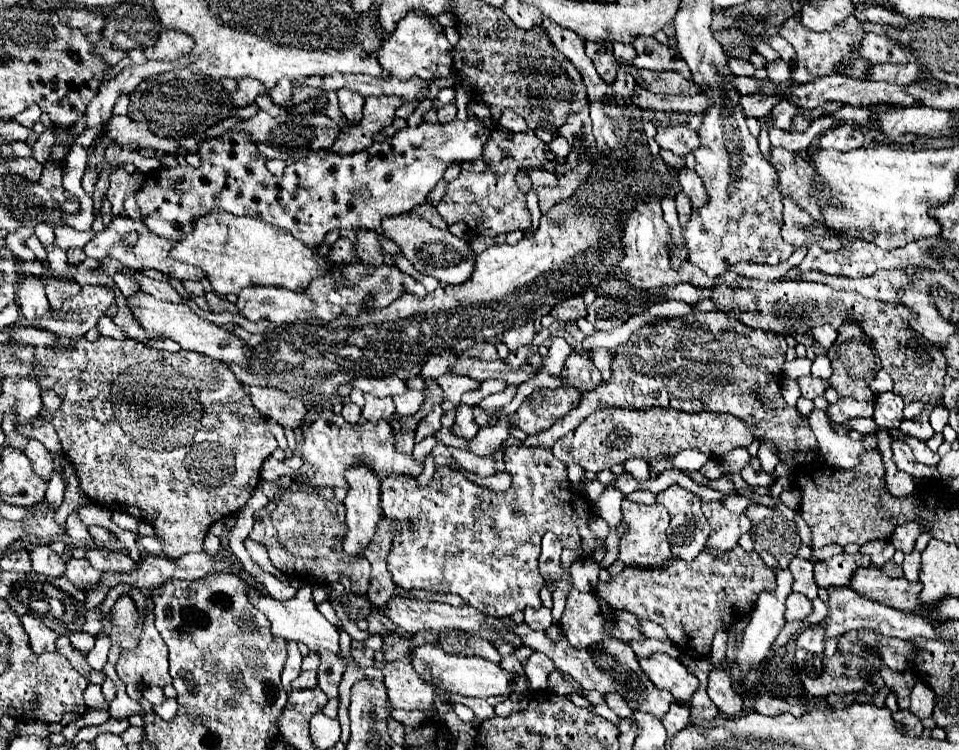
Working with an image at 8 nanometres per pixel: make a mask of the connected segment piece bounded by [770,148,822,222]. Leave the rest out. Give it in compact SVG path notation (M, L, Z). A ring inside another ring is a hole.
M772 148L770 156L770 164L776 170L778 192L782 194L782 198L796 202L816 222L822 222L818 206L810 200L810 178L814 178L814 170L810 170L810 164L800 154L782 148Z

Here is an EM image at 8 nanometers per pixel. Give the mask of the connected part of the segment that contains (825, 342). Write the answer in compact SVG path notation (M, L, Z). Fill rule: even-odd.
M824 324L824 326L814 328L814 330L810 330L810 334L812 334L814 340L816 340L818 344L822 344L826 350L831 348L832 344L834 344L834 340L836 340L836 330L832 330L830 324Z

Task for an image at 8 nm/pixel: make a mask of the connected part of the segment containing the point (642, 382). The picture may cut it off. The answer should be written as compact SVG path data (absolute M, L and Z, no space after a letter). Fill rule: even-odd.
M692 312L682 318L660 319L656 322L656 334L650 340L642 340L634 344L616 346L612 354L612 378L608 384L600 384L594 392L582 394L582 400L576 408L572 408L564 418L554 422L550 428L540 430L538 434L526 436L524 446L546 446L572 432L586 416L594 414L600 406L616 406L616 408L674 408L682 412L726 412L740 420L744 420L750 432L760 440L770 440L780 452L796 452L796 450L816 450L818 444L812 438L812 430L806 426L806 420L794 406L788 406L780 394L782 366L786 360L786 340L784 336L770 334L764 330L750 330L742 326L742 322L728 318L722 312Z

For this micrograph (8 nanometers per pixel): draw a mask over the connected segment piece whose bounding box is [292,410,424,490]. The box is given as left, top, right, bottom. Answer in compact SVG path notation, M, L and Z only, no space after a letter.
M332 410L322 412L308 428L304 434L304 444L302 444L302 460L310 466L316 468L314 474L296 474L292 476L298 482L306 482L310 486L318 488L348 488L346 486L346 470L356 464L356 462L366 462L372 466L374 474L380 478L386 478L390 474L406 474L406 476L418 476L424 466L414 462L412 456L396 452L394 448L394 434L390 424L384 420L372 424L372 422L358 422L358 424L349 424L340 416L334 414Z

